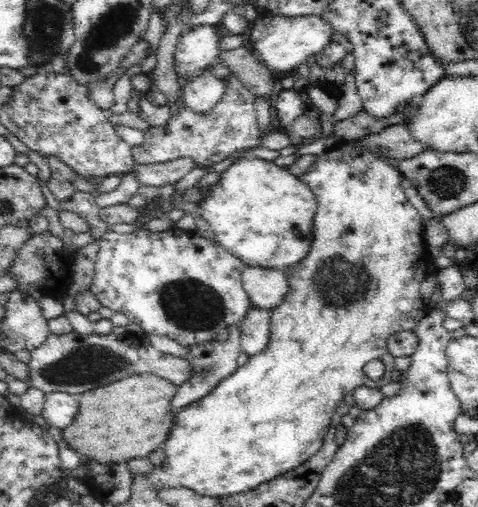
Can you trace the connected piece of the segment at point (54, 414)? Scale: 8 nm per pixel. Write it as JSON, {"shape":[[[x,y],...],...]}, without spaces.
{"shape":[[[52,392],[46,395],[46,401],[40,415],[47,421],[47,424],[62,429],[73,422],[78,410],[77,395],[68,392]]]}

